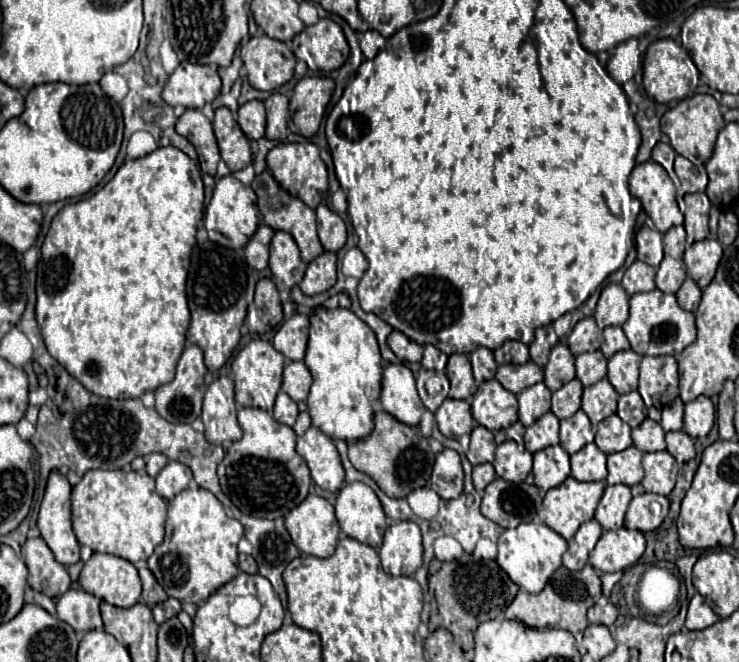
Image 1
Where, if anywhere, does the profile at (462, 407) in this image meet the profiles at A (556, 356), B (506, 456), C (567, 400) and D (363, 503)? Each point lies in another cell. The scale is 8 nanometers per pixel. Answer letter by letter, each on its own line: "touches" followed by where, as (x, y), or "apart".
A: apart
B: apart
C: apart
D: apart

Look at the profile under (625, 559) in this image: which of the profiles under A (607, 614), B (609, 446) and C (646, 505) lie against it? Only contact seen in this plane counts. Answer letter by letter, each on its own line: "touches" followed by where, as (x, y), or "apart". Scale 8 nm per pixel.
A: apart
B: apart
C: touches (634, 529)

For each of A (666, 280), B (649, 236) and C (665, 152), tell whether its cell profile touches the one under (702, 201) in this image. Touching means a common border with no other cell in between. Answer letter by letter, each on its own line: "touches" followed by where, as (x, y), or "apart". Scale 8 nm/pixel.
A: touches (686, 234)
B: apart
C: apart

